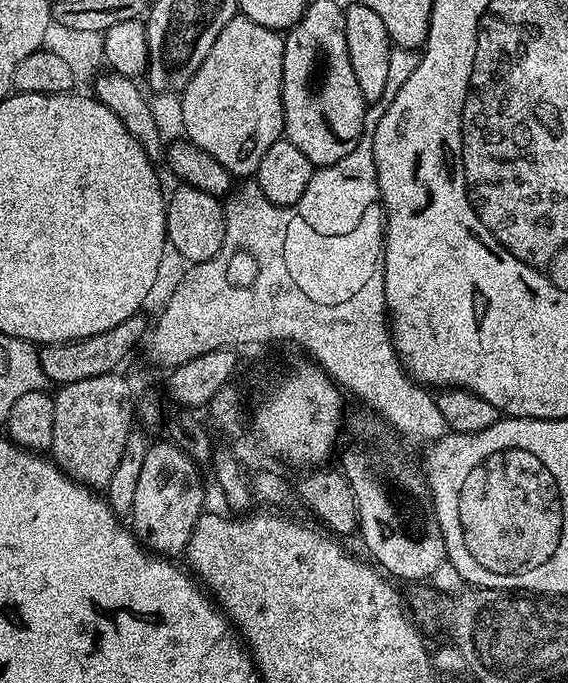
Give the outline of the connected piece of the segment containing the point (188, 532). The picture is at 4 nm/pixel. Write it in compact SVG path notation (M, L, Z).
M163 438L149 443L148 453L142 462L142 471L138 477L138 486L134 490L134 506L130 513L130 527L136 534L137 540L149 550L160 548L185 549L192 538L192 531L198 522L201 512L205 511L204 484L200 481L201 469L195 460L171 439Z

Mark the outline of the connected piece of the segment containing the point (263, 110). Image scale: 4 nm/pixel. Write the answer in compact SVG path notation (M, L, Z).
M237 14L222 26L222 34L214 38L202 66L179 93L183 135L222 162L233 178L255 177L262 154L284 136L283 57L284 36L277 29L258 26Z

